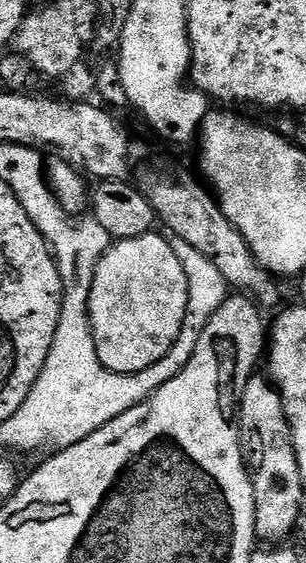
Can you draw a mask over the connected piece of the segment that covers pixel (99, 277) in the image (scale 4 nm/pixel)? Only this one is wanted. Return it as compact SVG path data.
M157 231L126 241L118 240L106 249L95 271L89 300L89 322L93 328L99 363L103 363L105 369L128 374L143 373L147 367L159 363L159 359L171 351L175 339L179 339L179 331L189 313L188 294L187 271L183 271L183 263L179 263L172 244L168 240L165 242Z

